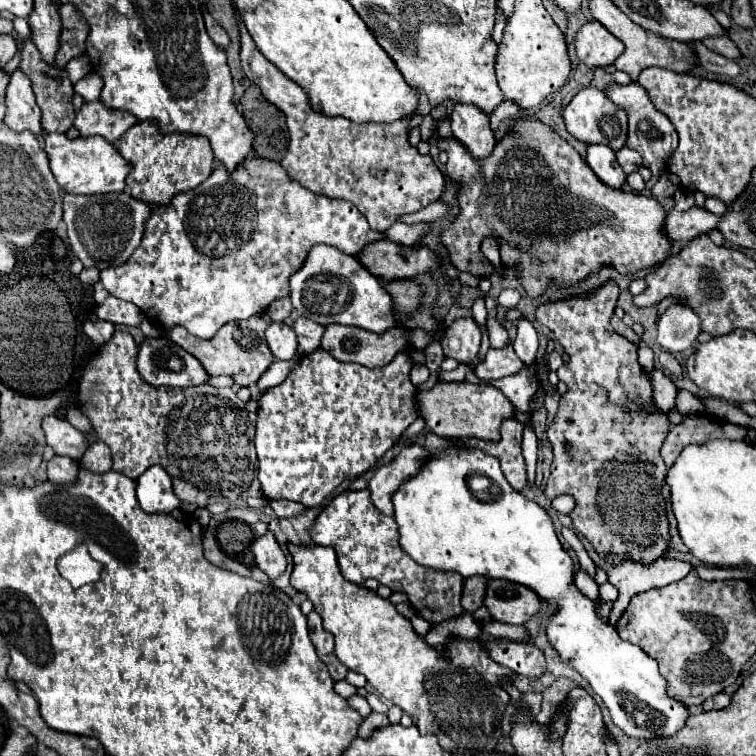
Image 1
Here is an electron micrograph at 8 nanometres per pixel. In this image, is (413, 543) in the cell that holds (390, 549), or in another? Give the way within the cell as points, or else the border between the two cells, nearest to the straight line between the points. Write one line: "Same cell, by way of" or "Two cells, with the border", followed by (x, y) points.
Two cells, with the border (393, 515), (398, 525), (400, 546), (414, 562), (434, 570), (459, 572), (459, 575), (462, 575), (465, 579)

